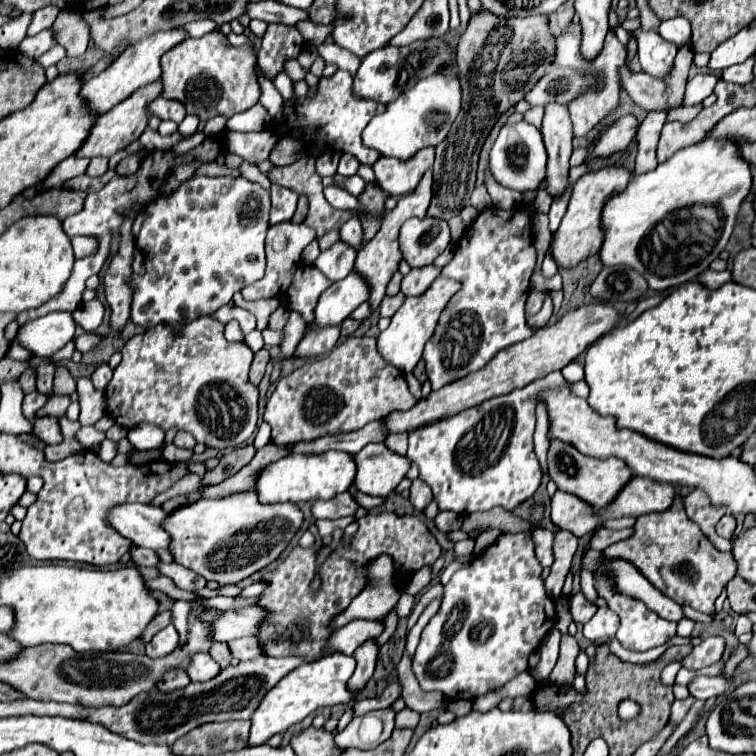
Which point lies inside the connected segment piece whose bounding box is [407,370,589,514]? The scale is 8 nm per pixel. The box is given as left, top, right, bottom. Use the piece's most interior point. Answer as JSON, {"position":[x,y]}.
{"position":[483,457]}

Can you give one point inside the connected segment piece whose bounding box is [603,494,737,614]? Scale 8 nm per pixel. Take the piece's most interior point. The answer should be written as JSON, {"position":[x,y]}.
{"position":[662,540]}

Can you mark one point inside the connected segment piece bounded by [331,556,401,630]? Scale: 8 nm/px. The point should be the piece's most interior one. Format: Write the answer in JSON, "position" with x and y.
{"position":[377,600]}

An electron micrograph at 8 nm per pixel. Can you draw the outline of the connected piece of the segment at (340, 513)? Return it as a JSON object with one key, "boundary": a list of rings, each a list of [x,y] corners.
{"boundary":[[[343,492],[343,494],[337,494],[331,500],[315,500],[311,510],[313,510],[315,518],[335,520],[335,518],[343,518],[343,516],[355,514],[357,508],[359,508],[359,504],[355,502],[353,494],[351,492]]]}

